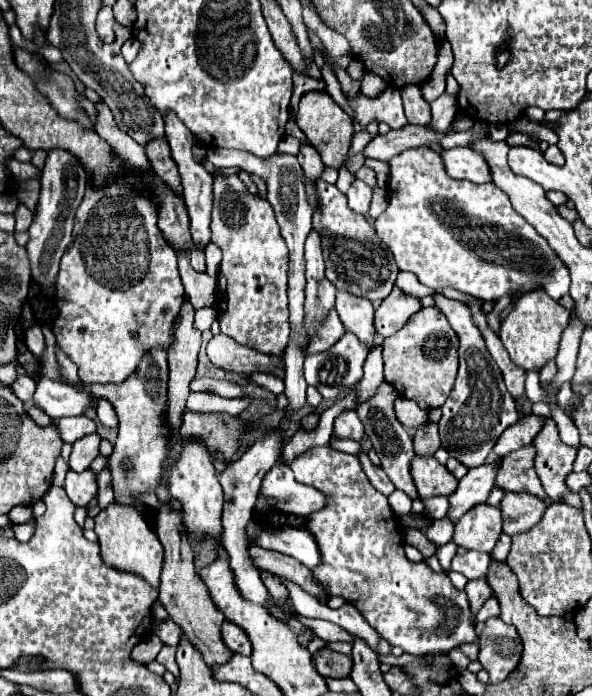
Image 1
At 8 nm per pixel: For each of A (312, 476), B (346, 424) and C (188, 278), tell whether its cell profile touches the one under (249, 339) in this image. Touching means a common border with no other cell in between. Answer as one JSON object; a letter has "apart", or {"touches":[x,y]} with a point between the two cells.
{"A":"apart","B":"apart","C":{"touches":[217,291]}}

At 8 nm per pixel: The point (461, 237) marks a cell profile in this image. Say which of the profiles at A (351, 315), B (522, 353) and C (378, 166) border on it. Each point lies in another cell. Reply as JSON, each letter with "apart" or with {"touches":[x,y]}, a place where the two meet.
{"A":"apart","B":{"touches":[538,290]},"C":{"touches":[389,174]}}

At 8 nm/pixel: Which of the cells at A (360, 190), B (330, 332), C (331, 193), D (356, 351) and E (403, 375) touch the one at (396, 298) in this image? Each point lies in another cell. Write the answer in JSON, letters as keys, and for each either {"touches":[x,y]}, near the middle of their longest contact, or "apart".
{"A":"apart","B":"apart","C":{"touches":[388,294]},"D":"apart","E":{"touches":[404,324]}}

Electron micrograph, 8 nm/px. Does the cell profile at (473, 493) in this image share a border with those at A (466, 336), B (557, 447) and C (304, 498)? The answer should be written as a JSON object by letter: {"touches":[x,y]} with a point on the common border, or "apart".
{"A":{"touches":[476,465]},"B":"apart","C":"apart"}

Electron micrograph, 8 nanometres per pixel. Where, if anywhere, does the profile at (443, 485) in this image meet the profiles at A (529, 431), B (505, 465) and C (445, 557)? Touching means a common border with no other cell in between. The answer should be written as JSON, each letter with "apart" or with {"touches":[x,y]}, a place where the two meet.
{"A":"apart","B":"apart","C":"apart"}

